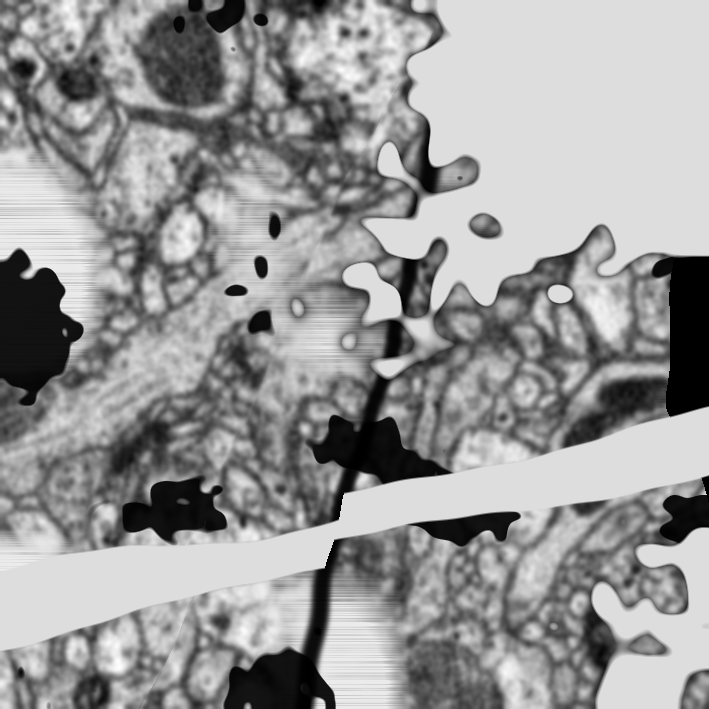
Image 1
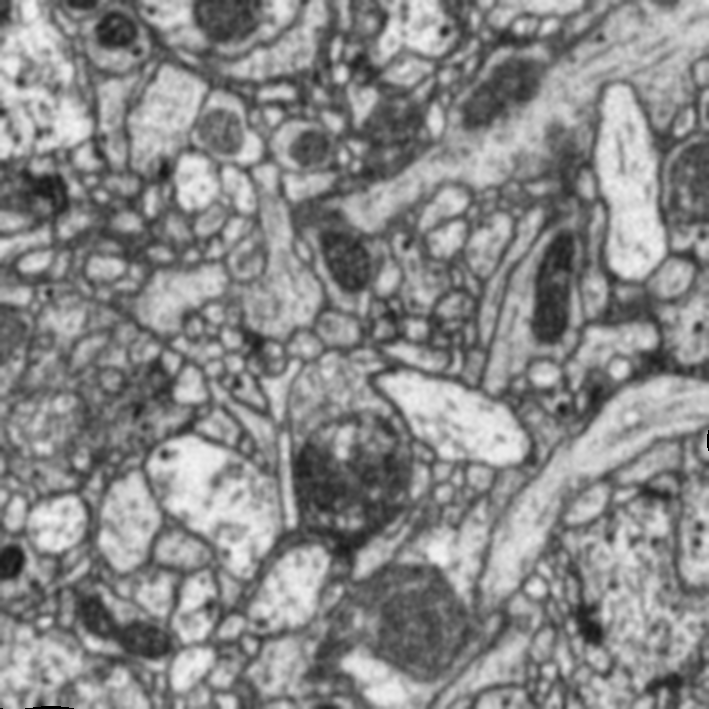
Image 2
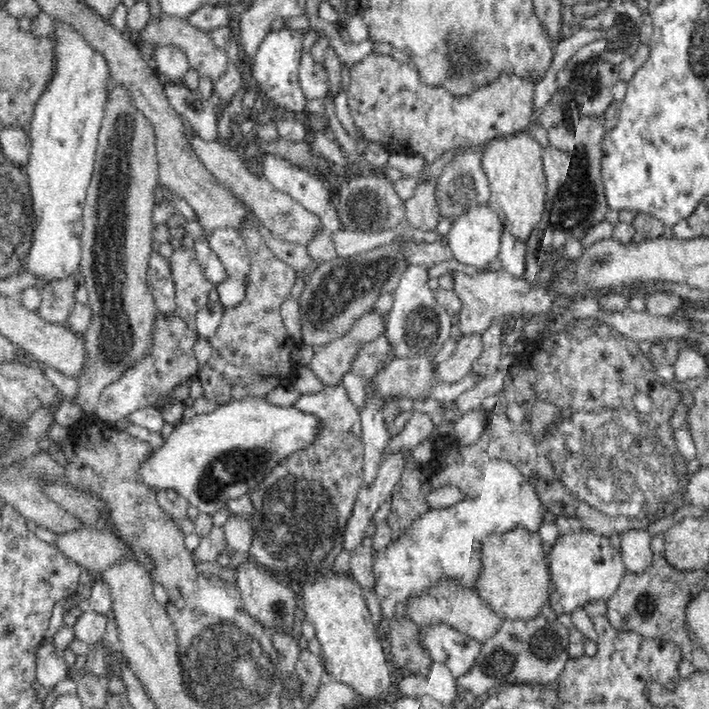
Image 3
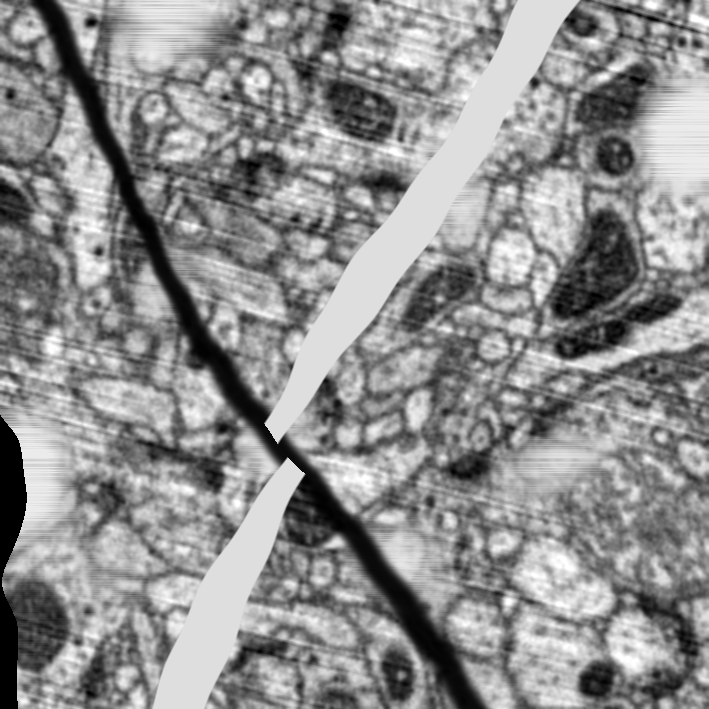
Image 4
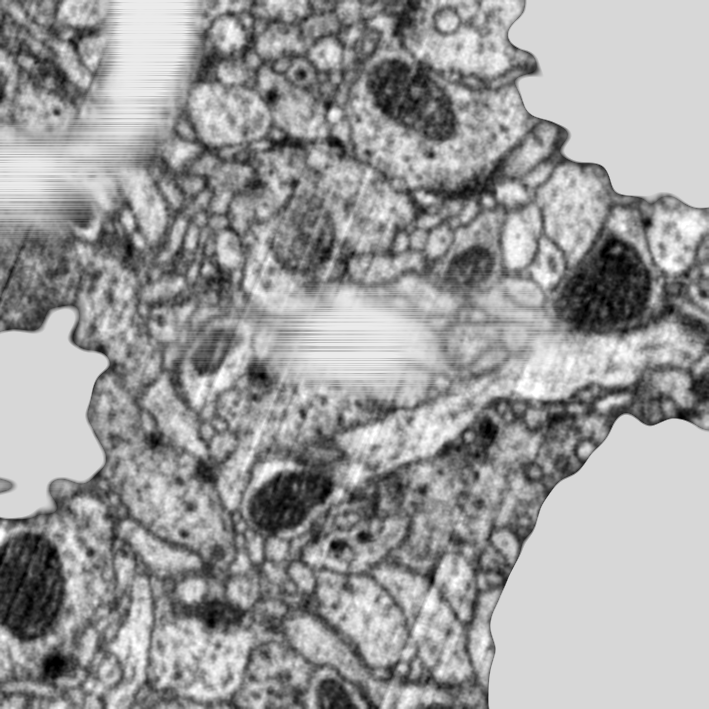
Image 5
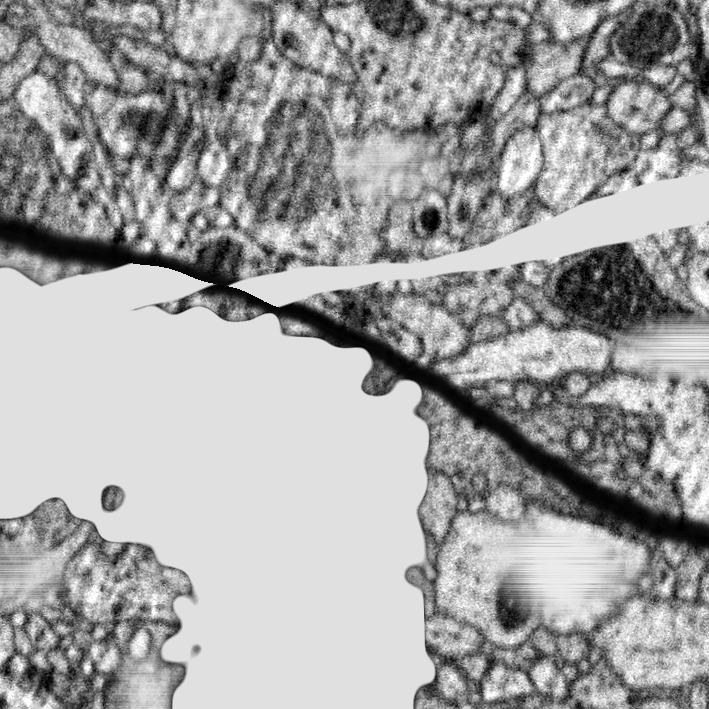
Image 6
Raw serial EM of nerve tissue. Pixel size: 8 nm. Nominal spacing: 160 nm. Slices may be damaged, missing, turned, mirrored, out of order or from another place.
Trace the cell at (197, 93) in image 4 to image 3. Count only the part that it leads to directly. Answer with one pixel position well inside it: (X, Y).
(166, 32)

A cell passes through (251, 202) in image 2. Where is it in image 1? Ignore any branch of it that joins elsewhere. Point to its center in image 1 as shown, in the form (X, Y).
(218, 206)

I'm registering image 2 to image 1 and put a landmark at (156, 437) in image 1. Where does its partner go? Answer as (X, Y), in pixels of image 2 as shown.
(134, 394)

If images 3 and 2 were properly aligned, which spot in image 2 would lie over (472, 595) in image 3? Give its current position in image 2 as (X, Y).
(177, 563)

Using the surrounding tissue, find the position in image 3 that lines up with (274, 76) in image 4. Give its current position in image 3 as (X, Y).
(296, 35)

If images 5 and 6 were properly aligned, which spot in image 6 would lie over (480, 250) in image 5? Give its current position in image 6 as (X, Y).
(468, 200)

